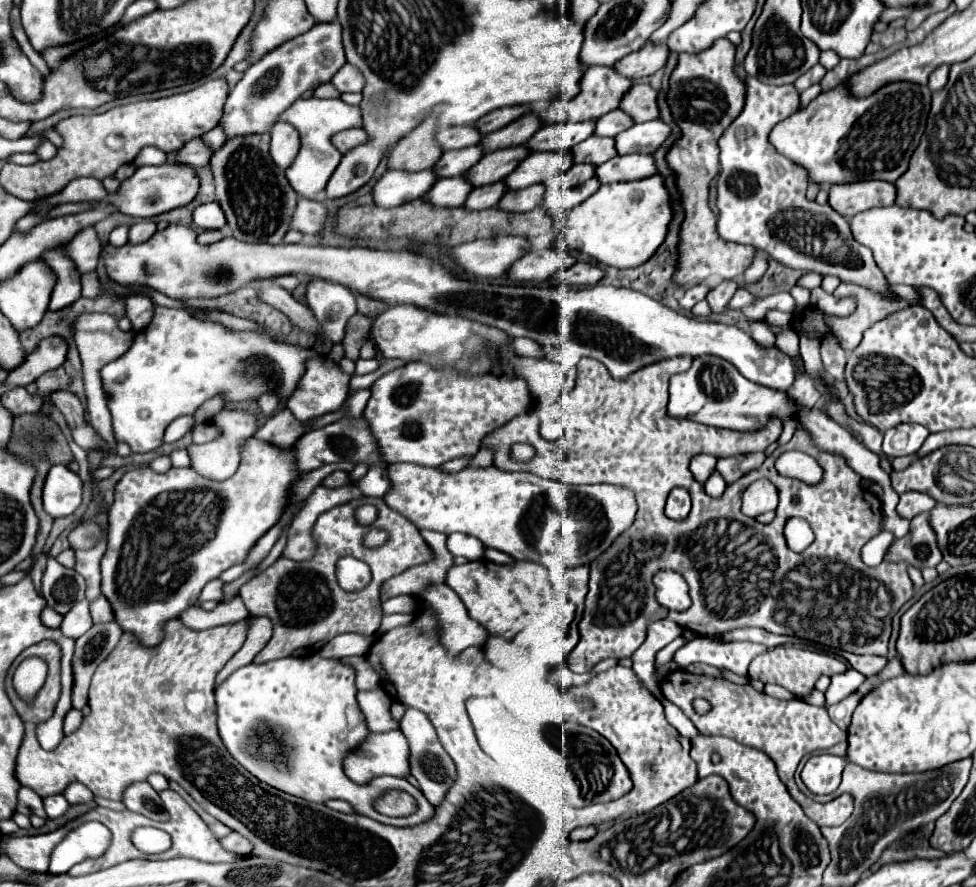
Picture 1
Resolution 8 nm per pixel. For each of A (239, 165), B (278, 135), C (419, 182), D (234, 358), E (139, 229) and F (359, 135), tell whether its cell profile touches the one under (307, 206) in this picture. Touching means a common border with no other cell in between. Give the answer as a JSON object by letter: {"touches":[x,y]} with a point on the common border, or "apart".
{"A":{"touches":[293,214]},"B":"apart","C":"apart","D":"apart","E":"apart","F":"apart"}

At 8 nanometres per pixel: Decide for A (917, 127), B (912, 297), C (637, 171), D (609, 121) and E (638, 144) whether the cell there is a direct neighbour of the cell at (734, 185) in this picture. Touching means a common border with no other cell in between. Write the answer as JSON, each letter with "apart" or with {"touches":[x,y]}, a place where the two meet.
{"A":{"touches":[781,153]},"B":{"touches":[891,290]},"C":"apart","D":"apart","E":"apart"}

